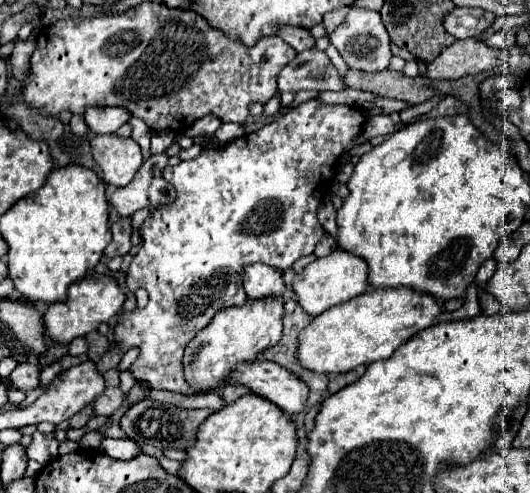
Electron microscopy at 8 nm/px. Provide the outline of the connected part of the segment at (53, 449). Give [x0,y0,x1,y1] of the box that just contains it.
[27,432,59,466]

